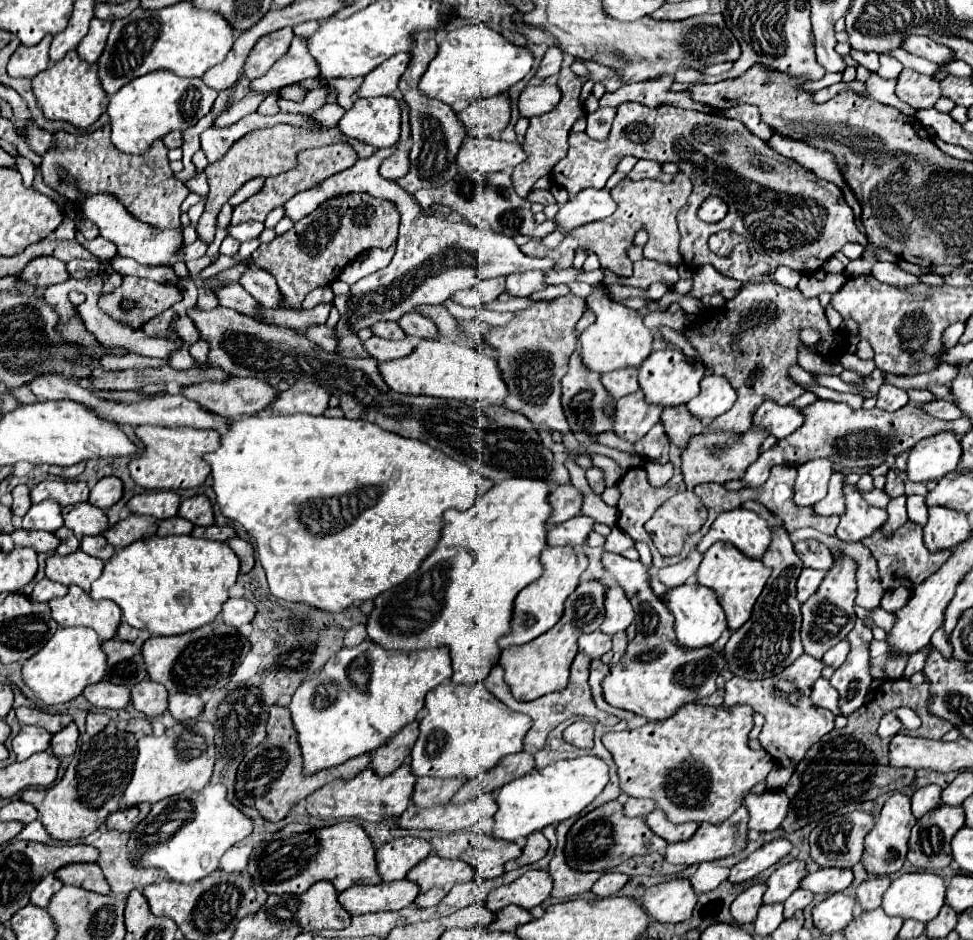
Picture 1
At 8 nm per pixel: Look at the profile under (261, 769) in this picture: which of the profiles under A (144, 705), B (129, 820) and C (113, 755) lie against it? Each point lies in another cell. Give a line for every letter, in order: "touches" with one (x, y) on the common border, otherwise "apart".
A: apart
B: apart
C: apart

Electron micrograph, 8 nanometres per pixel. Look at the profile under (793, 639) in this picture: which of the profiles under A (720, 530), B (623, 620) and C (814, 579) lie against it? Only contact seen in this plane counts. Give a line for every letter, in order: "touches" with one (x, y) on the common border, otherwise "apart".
A: touches (769, 545)
B: apart
C: touches (795, 587)

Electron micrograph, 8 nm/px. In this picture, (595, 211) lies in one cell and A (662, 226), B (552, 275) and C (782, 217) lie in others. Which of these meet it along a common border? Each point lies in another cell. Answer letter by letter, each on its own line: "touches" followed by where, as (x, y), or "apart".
A: touches (598, 220)
B: apart
C: touches (586, 188)

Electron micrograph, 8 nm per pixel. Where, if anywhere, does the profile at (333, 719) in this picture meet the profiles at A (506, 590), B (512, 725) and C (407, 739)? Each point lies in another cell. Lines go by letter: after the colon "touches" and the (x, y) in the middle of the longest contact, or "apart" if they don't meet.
A: touches (416, 650)
B: touches (432, 689)
C: touches (393, 736)

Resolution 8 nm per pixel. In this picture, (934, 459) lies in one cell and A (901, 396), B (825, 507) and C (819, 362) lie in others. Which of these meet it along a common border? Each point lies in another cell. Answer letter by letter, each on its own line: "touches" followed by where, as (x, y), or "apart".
A: apart
B: apart
C: apart

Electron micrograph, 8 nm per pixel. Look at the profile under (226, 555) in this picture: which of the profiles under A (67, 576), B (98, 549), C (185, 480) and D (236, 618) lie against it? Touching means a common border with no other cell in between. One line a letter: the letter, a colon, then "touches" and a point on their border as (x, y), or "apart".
A: touches (98, 577)
B: touches (111, 556)
C: apart
D: touches (222, 606)

